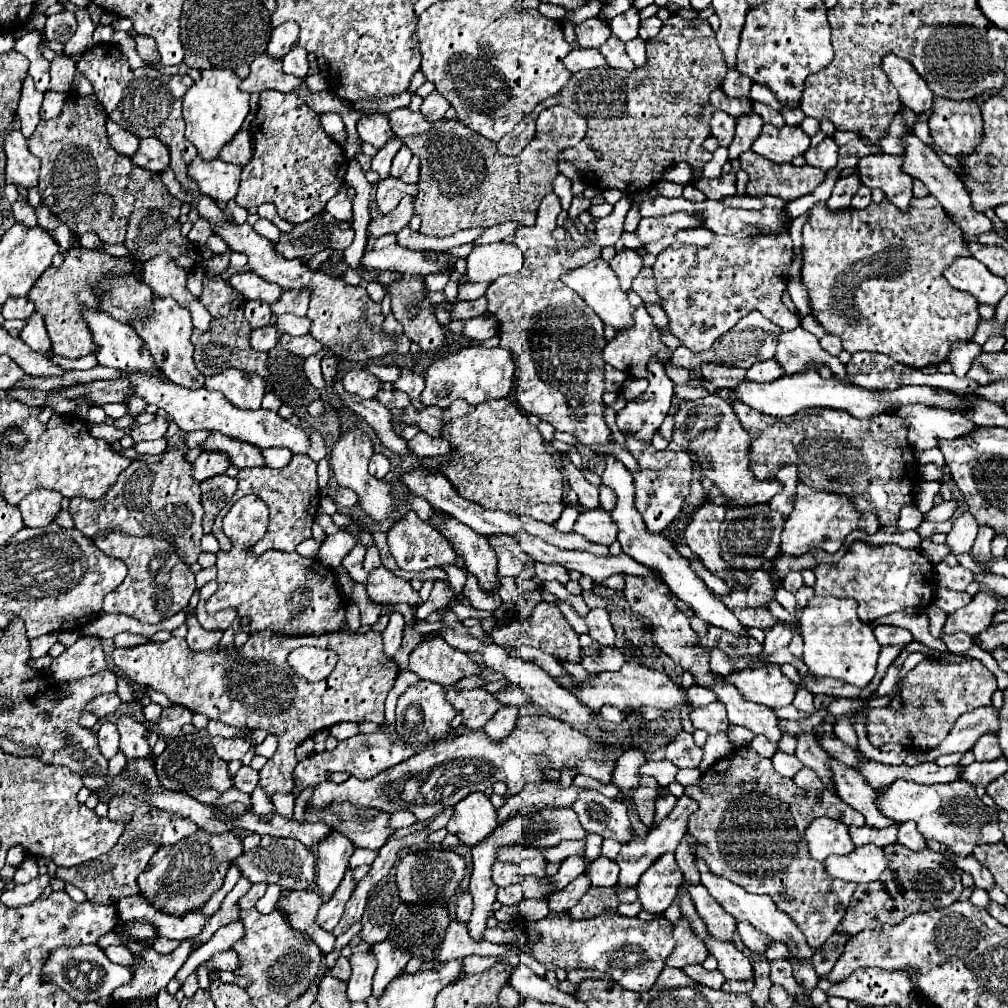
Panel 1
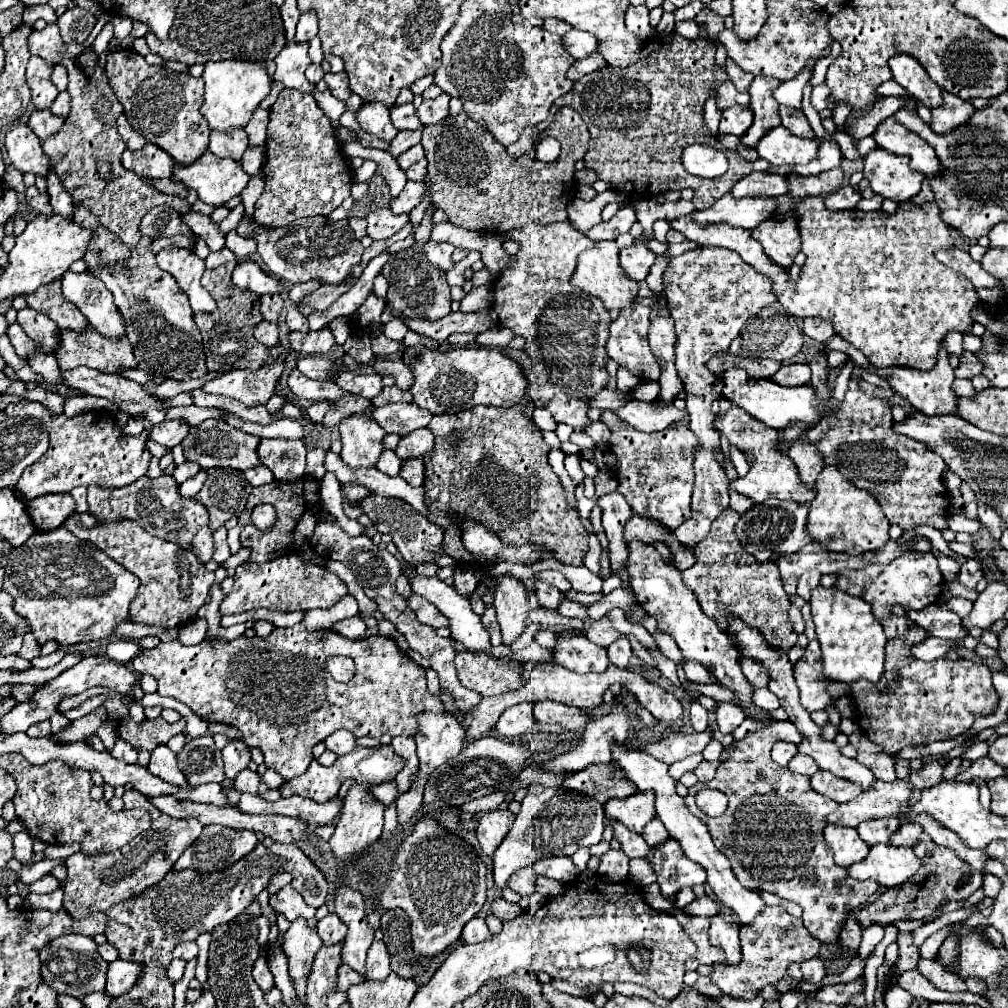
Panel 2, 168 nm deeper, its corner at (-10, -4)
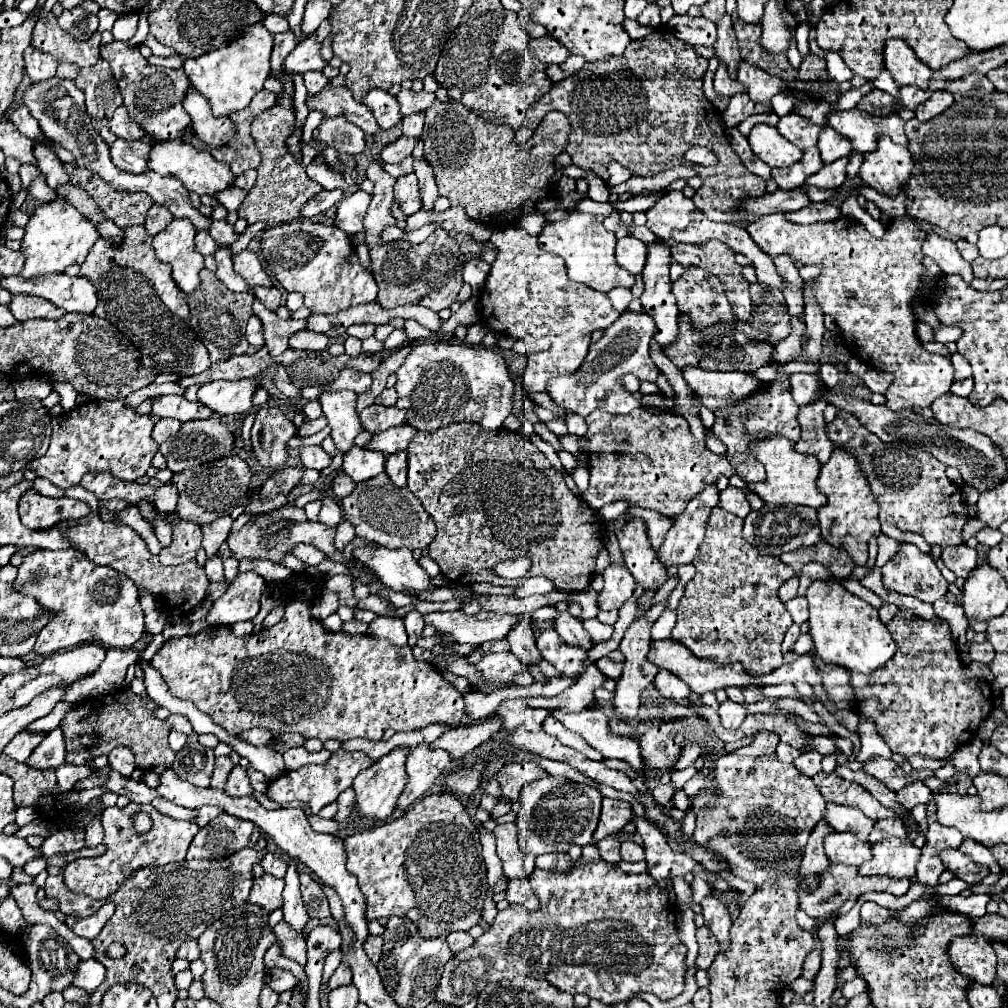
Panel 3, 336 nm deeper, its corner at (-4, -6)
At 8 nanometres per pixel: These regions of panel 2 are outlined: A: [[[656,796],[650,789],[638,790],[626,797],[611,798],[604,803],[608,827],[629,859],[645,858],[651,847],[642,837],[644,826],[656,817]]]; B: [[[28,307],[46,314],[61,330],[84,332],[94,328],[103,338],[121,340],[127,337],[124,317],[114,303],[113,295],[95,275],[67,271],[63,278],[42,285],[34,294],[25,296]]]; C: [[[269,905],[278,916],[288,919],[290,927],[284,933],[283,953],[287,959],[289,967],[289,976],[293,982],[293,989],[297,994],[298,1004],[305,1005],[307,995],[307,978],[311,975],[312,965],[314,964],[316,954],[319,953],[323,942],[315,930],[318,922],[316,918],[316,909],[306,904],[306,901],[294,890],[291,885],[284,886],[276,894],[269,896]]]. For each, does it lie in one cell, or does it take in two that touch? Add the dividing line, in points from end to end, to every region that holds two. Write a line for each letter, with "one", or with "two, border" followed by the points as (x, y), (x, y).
A: two, border (608, 821), (618, 820), (633, 831), (640, 833)
B: two, border (61, 279), (61, 293), (88, 320), (90, 327)
C: two, border (291, 922), (297, 918), (302, 918), (314, 929)

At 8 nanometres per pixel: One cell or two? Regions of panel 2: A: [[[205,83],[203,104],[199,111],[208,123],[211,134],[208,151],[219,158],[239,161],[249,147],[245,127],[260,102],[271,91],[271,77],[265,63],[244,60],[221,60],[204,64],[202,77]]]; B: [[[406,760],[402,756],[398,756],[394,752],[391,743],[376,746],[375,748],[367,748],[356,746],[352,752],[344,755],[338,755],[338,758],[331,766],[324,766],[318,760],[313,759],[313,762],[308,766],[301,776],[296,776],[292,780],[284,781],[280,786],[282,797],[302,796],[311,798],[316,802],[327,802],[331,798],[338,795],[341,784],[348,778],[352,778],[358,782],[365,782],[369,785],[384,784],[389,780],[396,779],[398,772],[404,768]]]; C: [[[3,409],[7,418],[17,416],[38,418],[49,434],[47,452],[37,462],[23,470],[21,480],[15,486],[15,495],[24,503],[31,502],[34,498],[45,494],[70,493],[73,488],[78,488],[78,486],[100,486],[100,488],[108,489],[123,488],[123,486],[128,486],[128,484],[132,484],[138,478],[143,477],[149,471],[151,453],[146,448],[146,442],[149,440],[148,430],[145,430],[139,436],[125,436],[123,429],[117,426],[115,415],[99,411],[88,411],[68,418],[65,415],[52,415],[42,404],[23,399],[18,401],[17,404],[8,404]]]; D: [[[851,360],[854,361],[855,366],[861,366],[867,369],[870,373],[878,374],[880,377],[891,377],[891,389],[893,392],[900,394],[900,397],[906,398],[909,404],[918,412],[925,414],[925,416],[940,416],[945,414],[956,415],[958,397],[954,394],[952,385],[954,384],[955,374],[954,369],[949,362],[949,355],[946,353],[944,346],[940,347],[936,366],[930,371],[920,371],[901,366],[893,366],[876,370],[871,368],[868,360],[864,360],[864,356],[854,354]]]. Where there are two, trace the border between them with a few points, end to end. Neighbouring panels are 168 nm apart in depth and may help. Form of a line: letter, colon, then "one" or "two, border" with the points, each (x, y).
A: two, border (244, 129), (242, 127), (235, 127), (221, 132), (211, 131)
B: one
C: one
D: one

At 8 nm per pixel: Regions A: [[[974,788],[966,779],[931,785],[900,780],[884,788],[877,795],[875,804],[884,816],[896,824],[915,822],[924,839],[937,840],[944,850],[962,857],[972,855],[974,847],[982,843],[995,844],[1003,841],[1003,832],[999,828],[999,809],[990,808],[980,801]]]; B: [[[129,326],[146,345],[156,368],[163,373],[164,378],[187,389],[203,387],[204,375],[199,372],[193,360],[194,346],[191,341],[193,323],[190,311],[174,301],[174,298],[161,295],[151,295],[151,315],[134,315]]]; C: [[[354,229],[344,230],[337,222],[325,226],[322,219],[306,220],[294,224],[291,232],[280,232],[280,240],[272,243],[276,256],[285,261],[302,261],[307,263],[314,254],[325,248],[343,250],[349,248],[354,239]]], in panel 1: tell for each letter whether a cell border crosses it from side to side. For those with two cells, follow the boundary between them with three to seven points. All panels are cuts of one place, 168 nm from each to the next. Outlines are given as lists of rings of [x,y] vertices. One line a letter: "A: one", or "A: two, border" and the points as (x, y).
A: one
B: one
C: one

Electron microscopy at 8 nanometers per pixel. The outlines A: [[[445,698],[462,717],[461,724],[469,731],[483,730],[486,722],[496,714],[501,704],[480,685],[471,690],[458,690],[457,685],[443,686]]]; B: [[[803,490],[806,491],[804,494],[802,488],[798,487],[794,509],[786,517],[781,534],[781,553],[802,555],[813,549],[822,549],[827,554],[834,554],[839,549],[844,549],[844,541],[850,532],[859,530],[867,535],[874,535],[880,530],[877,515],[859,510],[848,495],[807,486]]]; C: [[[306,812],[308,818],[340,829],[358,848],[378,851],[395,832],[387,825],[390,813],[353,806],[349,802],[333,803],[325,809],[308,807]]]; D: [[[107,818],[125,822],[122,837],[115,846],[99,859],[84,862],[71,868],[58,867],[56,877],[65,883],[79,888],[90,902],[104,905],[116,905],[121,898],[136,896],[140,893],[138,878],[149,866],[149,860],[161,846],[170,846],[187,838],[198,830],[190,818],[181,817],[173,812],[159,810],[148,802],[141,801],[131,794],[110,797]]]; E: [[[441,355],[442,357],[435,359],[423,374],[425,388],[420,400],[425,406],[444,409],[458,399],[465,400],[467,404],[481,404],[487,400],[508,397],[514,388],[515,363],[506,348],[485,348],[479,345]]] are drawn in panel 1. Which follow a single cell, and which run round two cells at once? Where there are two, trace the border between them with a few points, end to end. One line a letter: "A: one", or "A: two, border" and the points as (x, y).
A: one
B: one
C: one
D: one
E: one

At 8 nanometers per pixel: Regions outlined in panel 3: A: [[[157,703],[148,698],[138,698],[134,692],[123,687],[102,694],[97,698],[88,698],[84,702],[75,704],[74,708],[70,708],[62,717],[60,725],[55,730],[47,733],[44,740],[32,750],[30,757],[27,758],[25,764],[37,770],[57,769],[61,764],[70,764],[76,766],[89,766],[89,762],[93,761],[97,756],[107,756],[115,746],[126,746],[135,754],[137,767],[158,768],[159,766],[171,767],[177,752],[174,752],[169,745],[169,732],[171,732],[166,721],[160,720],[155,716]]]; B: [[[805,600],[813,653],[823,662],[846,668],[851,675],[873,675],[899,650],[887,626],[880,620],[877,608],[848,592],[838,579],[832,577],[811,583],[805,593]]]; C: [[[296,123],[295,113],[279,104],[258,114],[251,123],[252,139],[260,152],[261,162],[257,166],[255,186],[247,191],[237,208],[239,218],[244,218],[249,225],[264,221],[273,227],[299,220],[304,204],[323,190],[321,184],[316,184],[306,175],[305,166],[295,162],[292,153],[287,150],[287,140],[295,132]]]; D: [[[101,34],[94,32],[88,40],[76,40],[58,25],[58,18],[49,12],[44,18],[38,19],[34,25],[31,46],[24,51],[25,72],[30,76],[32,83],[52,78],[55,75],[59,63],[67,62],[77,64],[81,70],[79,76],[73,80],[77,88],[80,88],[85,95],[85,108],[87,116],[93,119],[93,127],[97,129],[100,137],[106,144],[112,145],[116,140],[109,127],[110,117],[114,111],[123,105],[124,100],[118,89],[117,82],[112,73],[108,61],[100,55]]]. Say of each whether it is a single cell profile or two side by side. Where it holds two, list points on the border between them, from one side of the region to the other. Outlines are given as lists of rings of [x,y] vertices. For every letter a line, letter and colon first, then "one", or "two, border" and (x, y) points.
A: two, border (57, 727), (61, 730), (63, 737), (65, 762)
B: one
C: one
D: two, border (31, 46), (33, 45), (39, 50), (49, 53), (59, 62)

